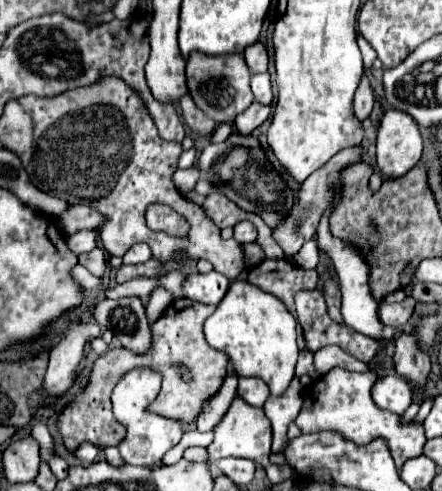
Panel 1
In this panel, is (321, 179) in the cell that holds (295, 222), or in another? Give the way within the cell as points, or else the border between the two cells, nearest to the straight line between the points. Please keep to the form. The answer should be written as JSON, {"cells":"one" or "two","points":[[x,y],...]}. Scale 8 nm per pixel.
{"cells":"one","points":[[316,203]]}

